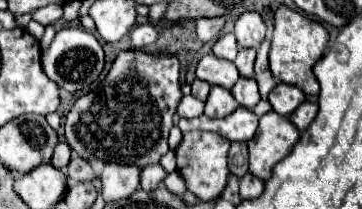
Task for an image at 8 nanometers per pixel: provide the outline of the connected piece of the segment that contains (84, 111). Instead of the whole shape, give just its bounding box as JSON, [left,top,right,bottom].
[65,51,181,167]

